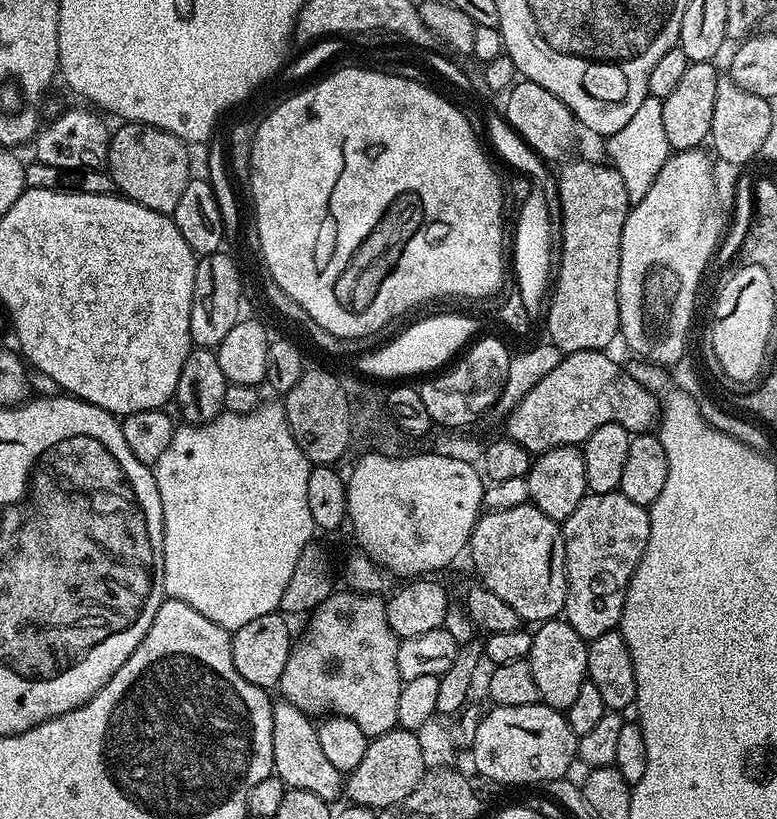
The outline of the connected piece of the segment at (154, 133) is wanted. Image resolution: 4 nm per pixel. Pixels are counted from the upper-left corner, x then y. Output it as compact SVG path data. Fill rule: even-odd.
M124 122L119 126L120 129L112 132L106 165L106 171L116 183L119 195L127 196L128 199L155 212L172 213L190 179L189 149L184 141L179 140L172 132L149 124Z

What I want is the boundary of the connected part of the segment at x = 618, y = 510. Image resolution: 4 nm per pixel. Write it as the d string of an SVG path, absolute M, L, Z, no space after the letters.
M619 490L585 495L578 510L563 521L564 565L568 575L563 619L586 642L613 631L619 625L630 578L646 550L650 536L648 508L630 502Z

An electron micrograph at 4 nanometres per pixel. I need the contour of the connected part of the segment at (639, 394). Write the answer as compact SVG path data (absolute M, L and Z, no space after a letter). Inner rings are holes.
M570 352L558 362L550 374L544 378L506 416L508 421L507 439L518 442L529 454L549 452L552 448L561 448L564 444L583 445L584 441L603 424L617 424L630 434L644 434L648 428L657 423L658 399L657 393L646 390L646 386L638 386L634 378L630 378L627 367L615 364L610 357L598 352Z

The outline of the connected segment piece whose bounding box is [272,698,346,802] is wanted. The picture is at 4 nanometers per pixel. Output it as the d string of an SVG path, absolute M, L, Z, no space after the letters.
M277 699L272 706L272 741L272 767L276 777L284 783L285 789L307 790L329 802L335 802L342 796L345 777L327 760L322 746L318 743L316 724L309 713L298 710L286 699Z

